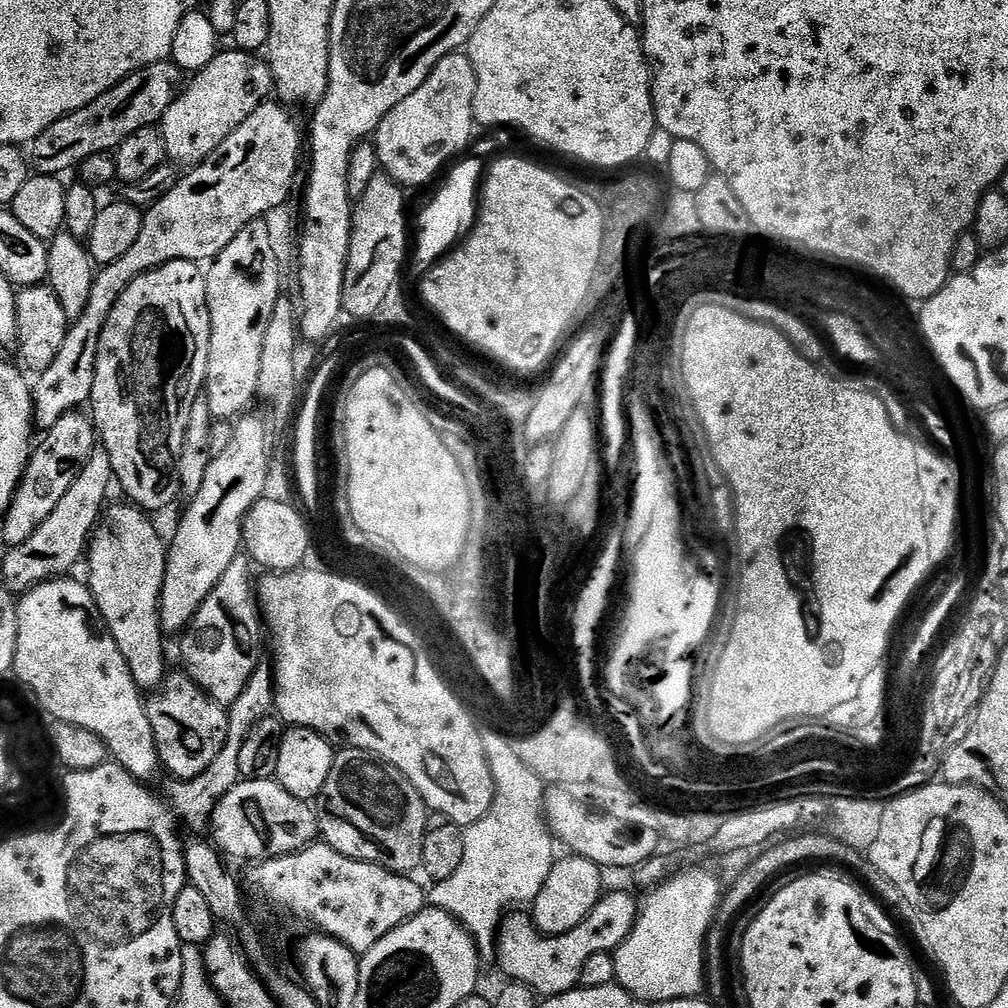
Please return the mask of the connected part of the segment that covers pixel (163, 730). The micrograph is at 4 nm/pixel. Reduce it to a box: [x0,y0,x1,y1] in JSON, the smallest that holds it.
[144,675,228,781]

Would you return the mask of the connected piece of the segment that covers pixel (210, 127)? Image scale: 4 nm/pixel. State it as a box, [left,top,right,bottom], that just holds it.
[158,50,273,166]

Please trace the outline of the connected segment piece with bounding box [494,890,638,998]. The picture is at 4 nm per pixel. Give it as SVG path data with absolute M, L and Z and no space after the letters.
M627 890L601 895L594 911L586 914L586 918L582 922L578 922L578 926L574 926L574 930L564 932L561 936L545 936L537 932L536 925L532 923L531 915L524 913L523 916L520 913L523 911L513 911L511 914L505 915L500 922L500 930L496 937L494 949L494 960L500 963L500 968L508 975L509 981L525 984L527 988L532 989L541 997L561 996L564 992L571 992L573 988L579 985L582 965L586 963L586 958L603 952L615 953L620 943L632 932L638 915L638 900L635 900L631 894L632 892Z

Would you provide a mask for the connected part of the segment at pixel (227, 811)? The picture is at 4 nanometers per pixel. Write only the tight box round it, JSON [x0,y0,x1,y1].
[213,779,317,862]

